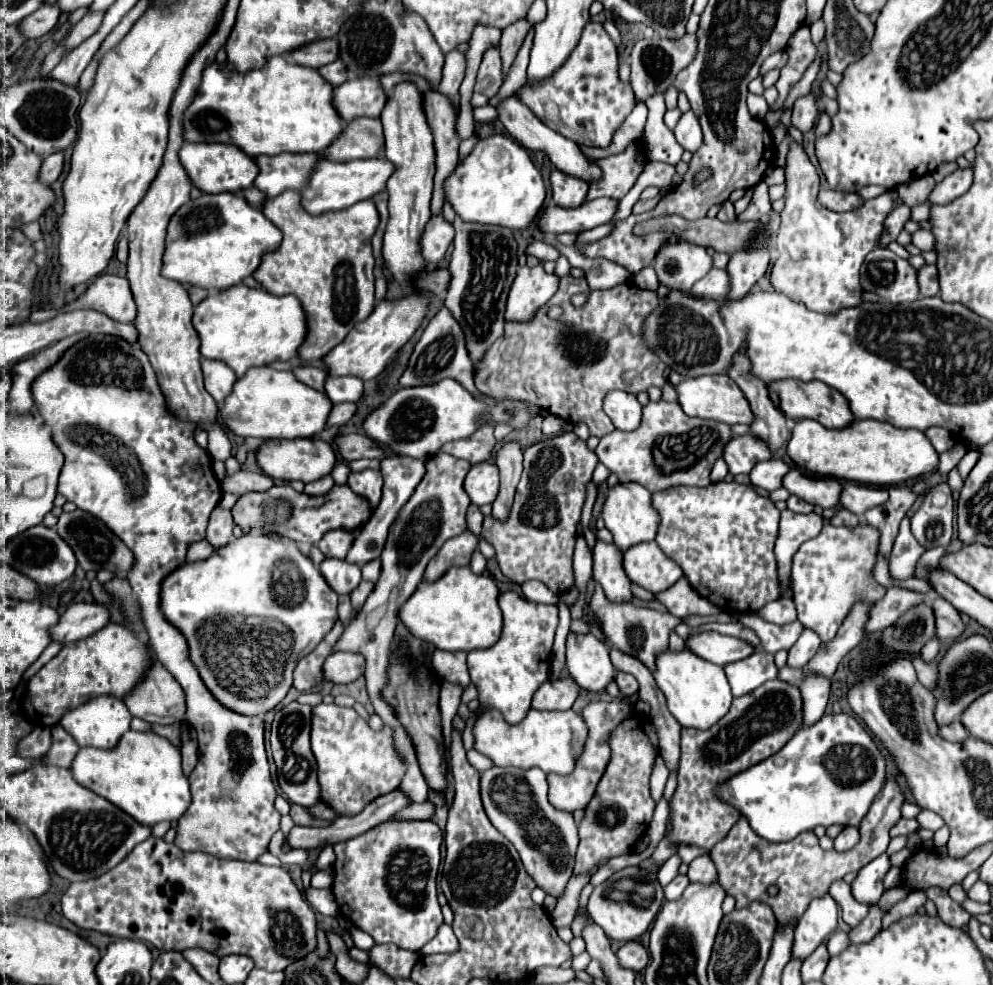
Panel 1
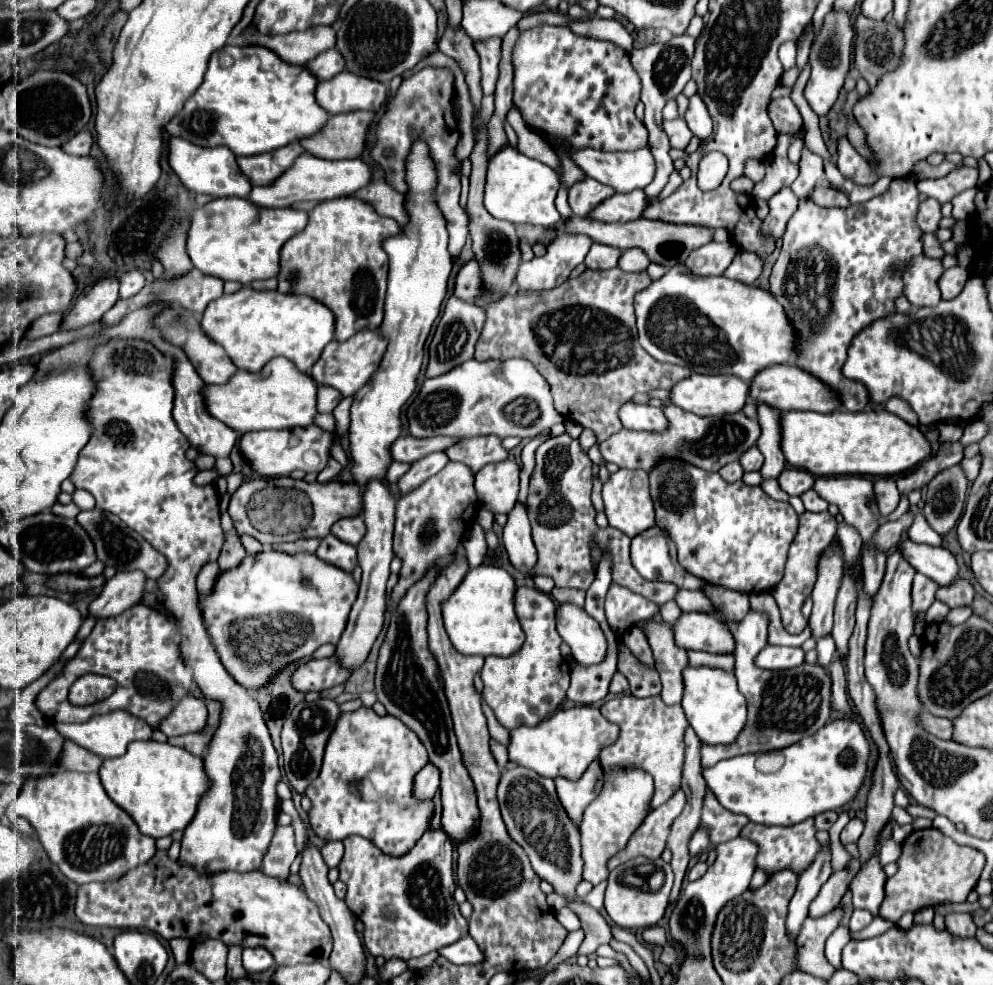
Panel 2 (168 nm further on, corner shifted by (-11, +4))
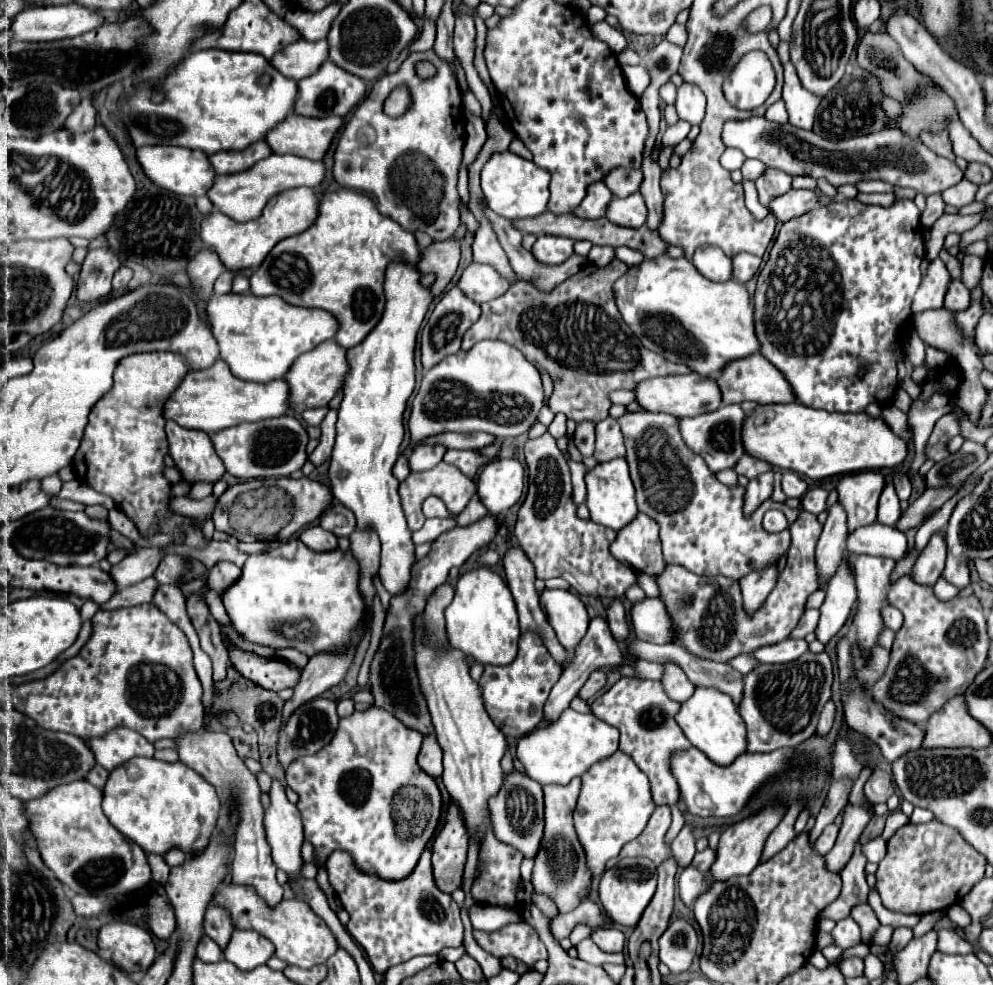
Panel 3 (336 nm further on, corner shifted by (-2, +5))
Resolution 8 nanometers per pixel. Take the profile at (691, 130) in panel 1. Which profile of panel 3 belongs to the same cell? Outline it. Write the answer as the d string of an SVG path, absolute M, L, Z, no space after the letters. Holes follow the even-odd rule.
M683 84L677 88L677 102L675 102L677 114L681 120L699 126L703 116L705 116L705 98L703 92L697 86Z

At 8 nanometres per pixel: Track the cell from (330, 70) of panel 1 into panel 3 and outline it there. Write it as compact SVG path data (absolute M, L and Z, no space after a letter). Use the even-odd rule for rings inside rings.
M299 40L295 46L287 46L287 50L281 50L271 64L287 78L301 80L311 74L315 74L321 64L329 58L329 46L327 40Z

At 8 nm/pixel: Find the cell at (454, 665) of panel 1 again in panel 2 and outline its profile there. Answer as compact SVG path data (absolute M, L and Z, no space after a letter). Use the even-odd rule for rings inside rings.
M484 700L482 701L482 709L487 719L490 737L507 747L509 744L509 731L498 723L493 711L486 705Z

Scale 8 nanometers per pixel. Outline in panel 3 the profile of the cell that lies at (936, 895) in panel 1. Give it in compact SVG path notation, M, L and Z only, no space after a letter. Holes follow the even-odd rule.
M939 928L937 934L939 934L937 948L941 952L947 952L947 954L969 954L969 952L973 952L971 946L967 946L967 942L957 934L955 928Z

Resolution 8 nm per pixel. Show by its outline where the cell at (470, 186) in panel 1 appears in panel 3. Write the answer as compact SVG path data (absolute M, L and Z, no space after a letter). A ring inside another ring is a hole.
M509 150L495 152L481 170L481 190L487 198L487 206L509 220L517 218L533 218L547 210L549 202L549 178L551 174L531 160L525 160Z

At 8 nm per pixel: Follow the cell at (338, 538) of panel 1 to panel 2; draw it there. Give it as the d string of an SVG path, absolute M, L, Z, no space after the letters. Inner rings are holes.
M360 515L340 519L332 525L332 535L336 535L340 541L350 543L350 545L358 545L360 539L364 537L364 533L366 533L366 525Z

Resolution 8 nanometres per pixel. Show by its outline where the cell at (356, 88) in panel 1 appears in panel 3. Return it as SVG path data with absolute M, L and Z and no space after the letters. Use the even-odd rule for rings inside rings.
M325 62L313 76L307 76L297 82L299 84L299 100L295 104L297 114L301 116L313 116L313 118L325 118L325 116L347 116L363 98L367 92L367 84L361 78L355 78L353 74L343 72L333 62Z

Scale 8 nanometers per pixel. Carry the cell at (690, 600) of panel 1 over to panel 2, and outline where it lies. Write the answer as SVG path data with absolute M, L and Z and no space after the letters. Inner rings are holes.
M568 433L550 437L536 451L536 467L530 477L530 523L532 539L538 549L538 563L532 569L534 575L548 575L556 581L556 587L574 587L586 591L594 577L596 567L592 561L592 543L600 547L600 553L610 553L612 559L612 583L630 589L658 605L672 601L678 587L664 581L646 581L630 563L630 539L616 529L600 529L594 521L594 507L590 501L592 491L592 461L582 451L580 465L580 443Z

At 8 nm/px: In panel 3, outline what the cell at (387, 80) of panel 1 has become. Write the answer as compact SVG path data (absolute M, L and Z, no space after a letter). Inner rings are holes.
M425 20L425 26L421 28L419 38L415 38L415 42L411 42L411 46L409 46L409 54L411 52L427 52L433 48L433 42L435 42L435 24Z

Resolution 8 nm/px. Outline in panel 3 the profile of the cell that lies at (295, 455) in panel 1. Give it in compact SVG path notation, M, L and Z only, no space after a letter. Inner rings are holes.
M281 416L263 420L257 424L239 424L227 430L219 430L219 434L211 434L215 444L215 452L223 460L229 474L239 480L253 478L269 478L269 476L289 476L295 470L301 470L307 462L307 430L295 416Z

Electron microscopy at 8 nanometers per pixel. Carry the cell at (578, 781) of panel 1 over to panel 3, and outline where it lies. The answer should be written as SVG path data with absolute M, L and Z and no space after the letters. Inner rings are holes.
M573 778L567 786L547 784L543 790L545 790L545 834L539 858L535 858L531 882L537 892L549 894L555 900L559 912L567 912L579 906L579 898L587 894L587 884L591 880L591 874L587 874L585 866L585 854L573 830L573 818L571 818L581 790L581 778Z

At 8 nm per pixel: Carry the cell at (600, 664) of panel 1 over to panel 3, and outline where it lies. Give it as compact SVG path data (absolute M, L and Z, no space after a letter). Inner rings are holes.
M543 590L541 608L547 614L561 646L565 650L575 650L589 626L589 616L583 602L567 590Z

